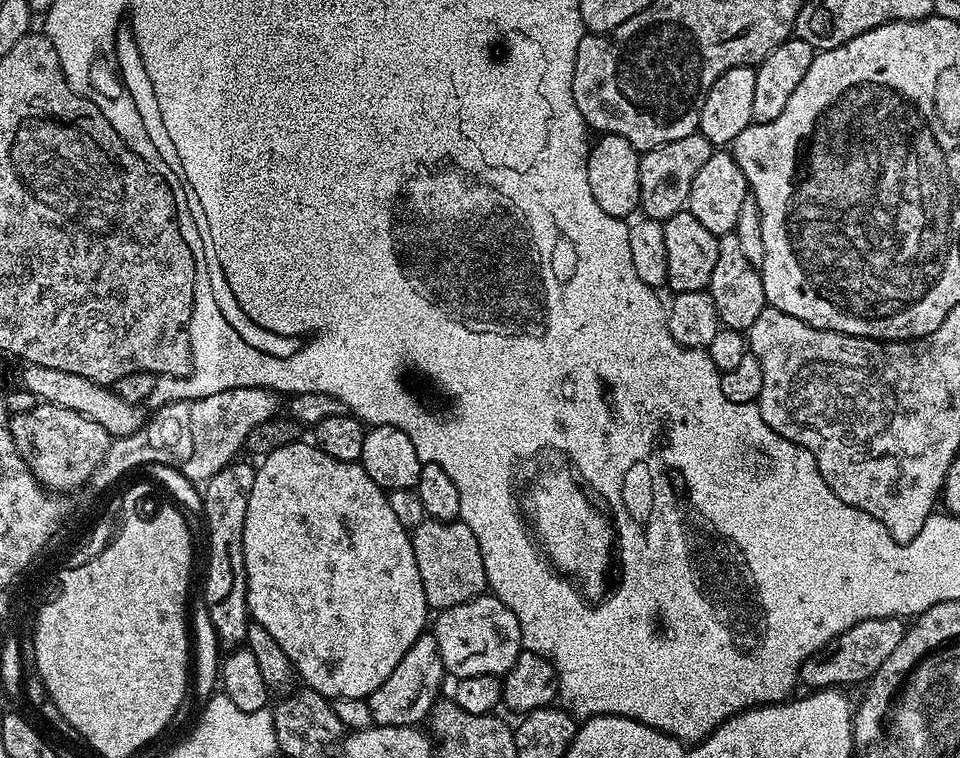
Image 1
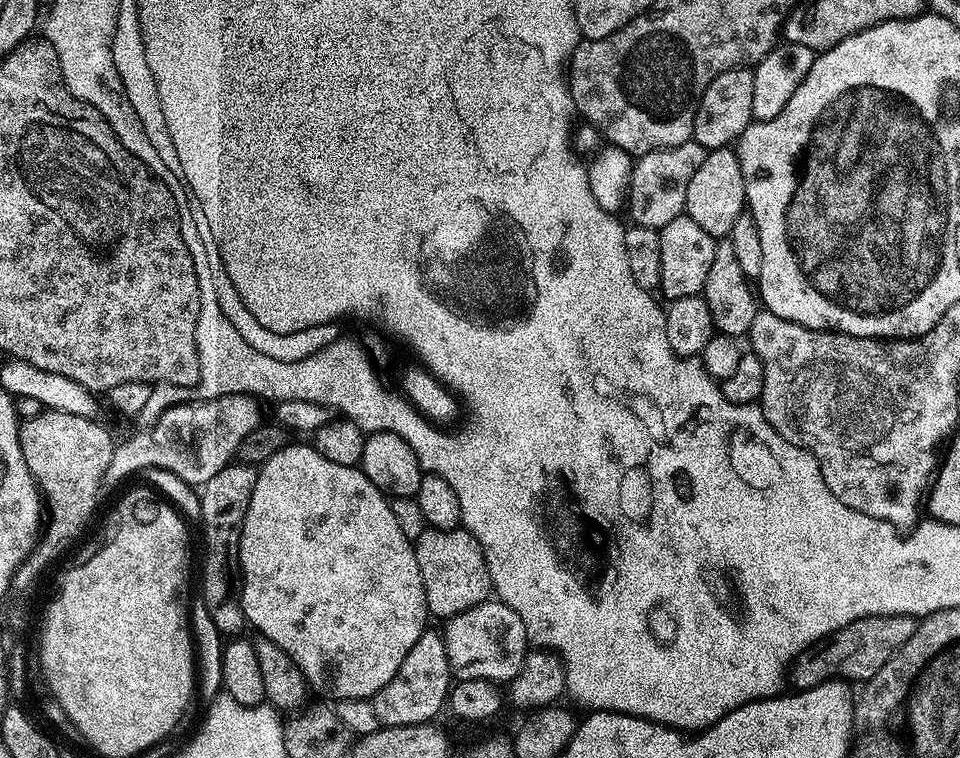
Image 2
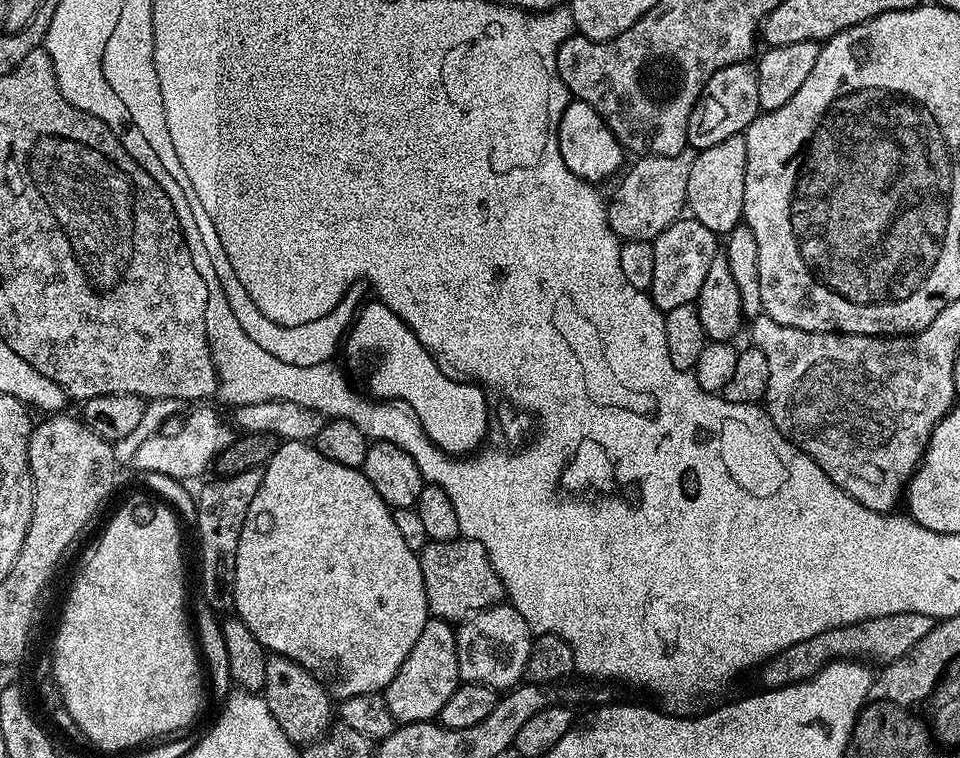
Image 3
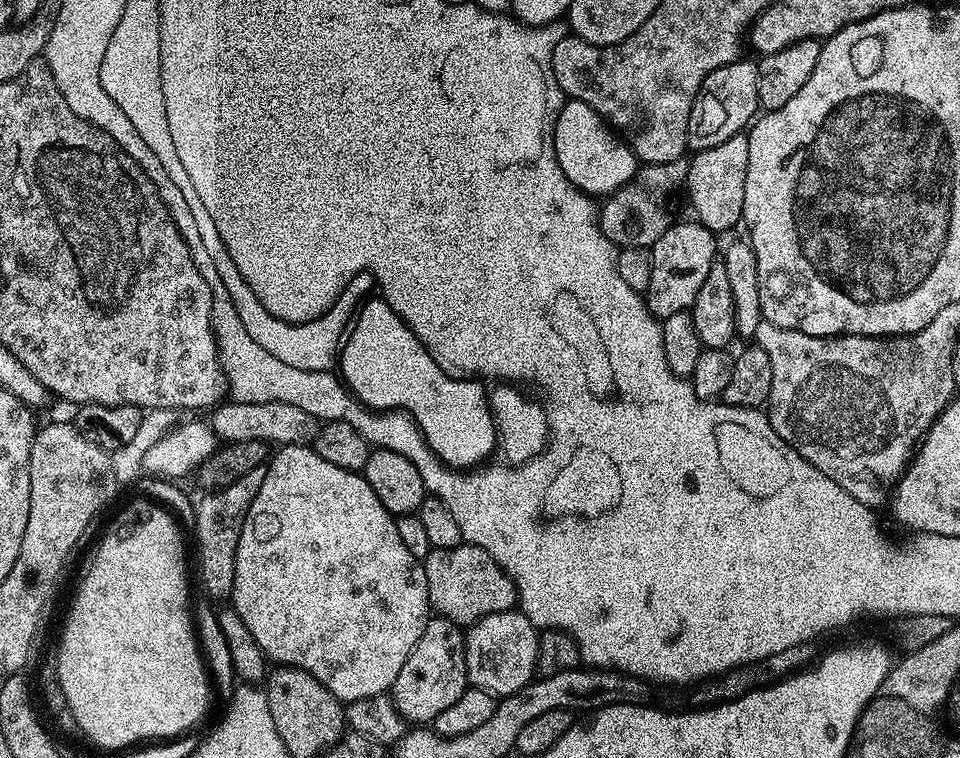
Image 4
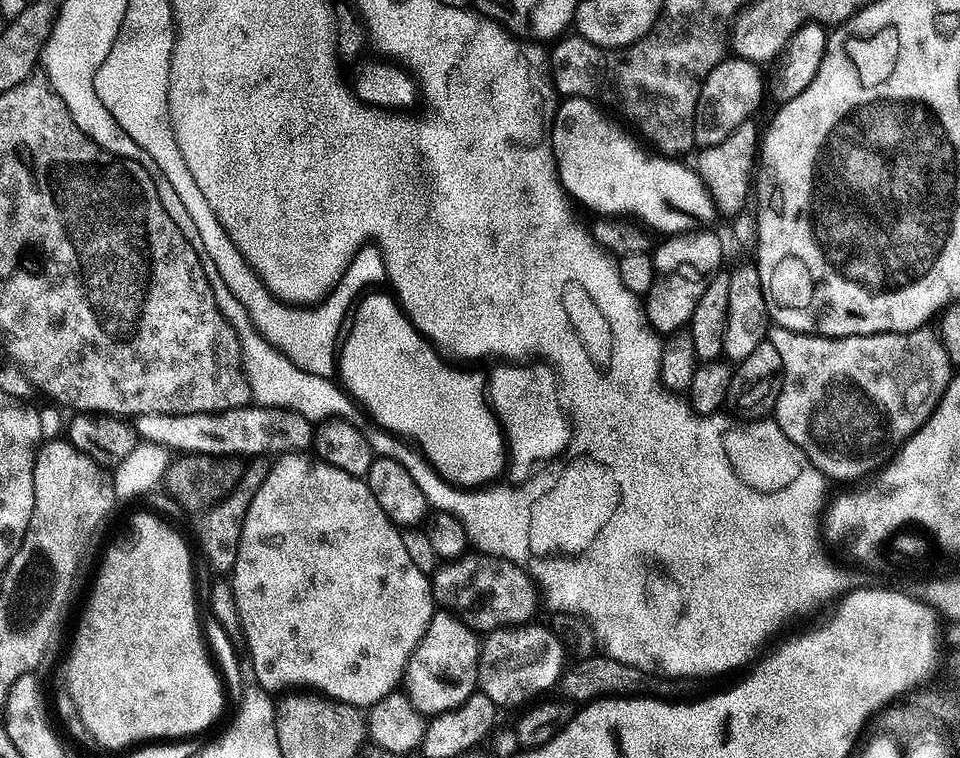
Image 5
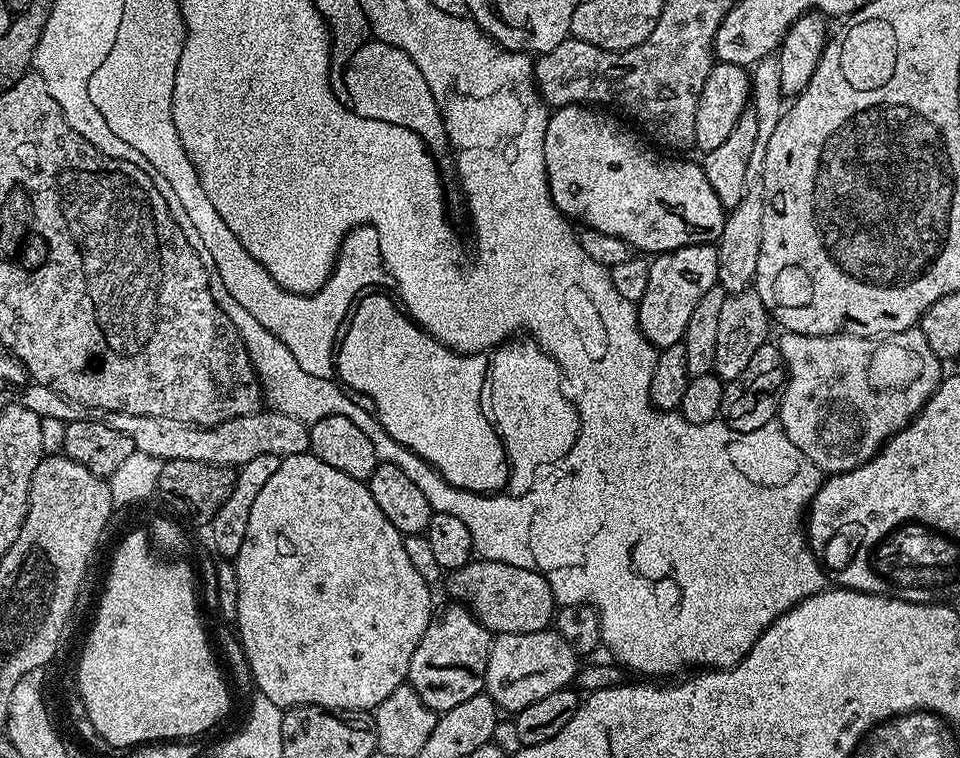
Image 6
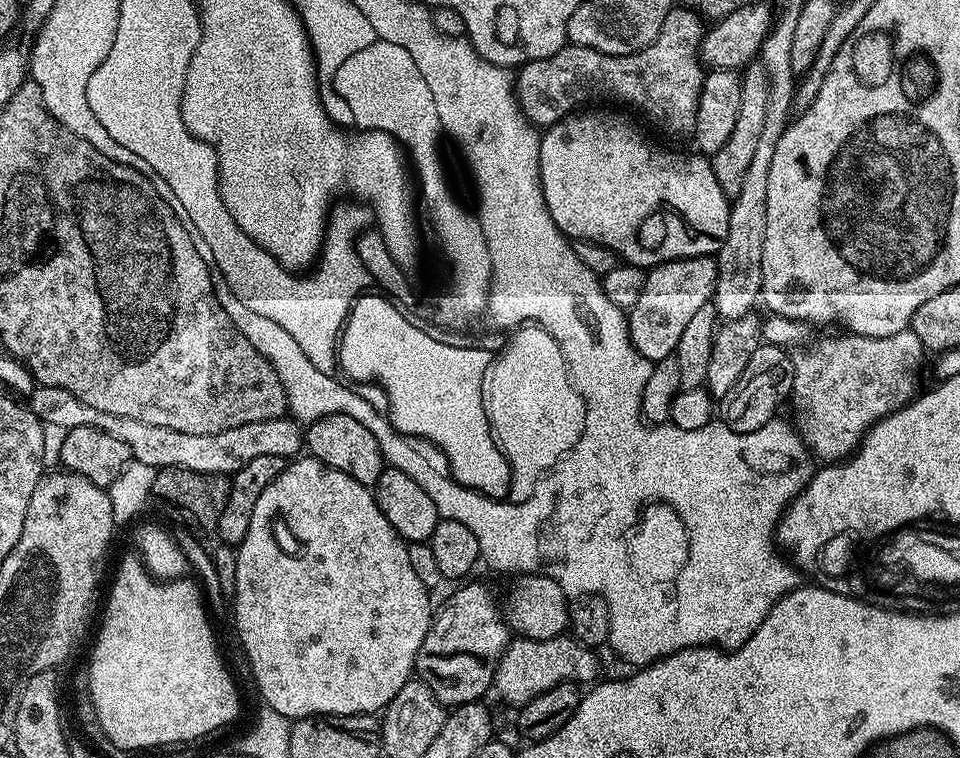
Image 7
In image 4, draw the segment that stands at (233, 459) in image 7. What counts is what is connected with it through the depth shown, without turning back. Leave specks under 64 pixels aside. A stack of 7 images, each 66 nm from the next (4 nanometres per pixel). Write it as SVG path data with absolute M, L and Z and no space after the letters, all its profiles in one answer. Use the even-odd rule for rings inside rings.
M231 402L221 403L211 409L210 429L217 441L233 444L234 442L262 442L269 446L285 444L311 445L320 433L321 421L314 419L302 406L290 406L290 402Z

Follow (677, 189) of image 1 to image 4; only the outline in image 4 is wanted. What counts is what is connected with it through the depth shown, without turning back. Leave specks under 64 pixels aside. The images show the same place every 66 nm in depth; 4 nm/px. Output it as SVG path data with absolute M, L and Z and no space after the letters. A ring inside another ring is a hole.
M685 159L664 164L645 165L640 172L642 185L629 182L615 193L611 193L601 205L597 215L599 225L606 238L618 248L651 248L665 232L670 217L662 209L664 195L676 186L683 185L688 177L688 163Z

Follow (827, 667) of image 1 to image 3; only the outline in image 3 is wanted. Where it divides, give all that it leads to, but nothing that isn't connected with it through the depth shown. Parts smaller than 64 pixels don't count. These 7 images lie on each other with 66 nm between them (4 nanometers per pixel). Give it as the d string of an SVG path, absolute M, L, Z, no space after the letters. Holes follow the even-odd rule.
M904 611L902 614L882 615L878 618L862 620L858 624L847 624L841 628L831 628L822 634L814 634L797 639L794 646L786 646L776 656L765 660L759 669L760 676L764 679L763 687L784 688L788 684L800 684L803 680L812 680L827 664L834 660L843 660L845 658L868 658L864 656L877 656L883 662L891 662L898 657L902 657L909 652L914 645L926 636L936 625L935 617L918 614L916 611Z

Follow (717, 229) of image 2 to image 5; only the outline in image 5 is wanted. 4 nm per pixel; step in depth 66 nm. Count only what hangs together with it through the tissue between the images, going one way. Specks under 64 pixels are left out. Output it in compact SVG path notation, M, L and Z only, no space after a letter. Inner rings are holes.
M755 119L742 122L742 126L738 126L738 130L730 134L730 138L722 138L722 142L709 148L700 148L695 153L696 172L712 199L713 207L721 217L735 218L747 209L744 208L747 204L749 207L750 197L754 192L754 169L758 164L758 145L762 139L758 128L756 132L756 123Z

